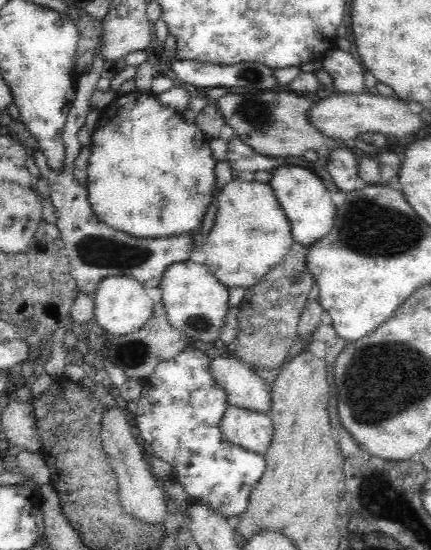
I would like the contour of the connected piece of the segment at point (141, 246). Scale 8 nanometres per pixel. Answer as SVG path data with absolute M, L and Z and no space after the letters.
M98 48L93 55L90 70L77 79L76 97L69 109L62 130L66 154L63 170L57 172L55 169L51 169L41 152L36 154L36 163L40 170L40 176L45 176L50 184L50 199L58 212L56 227L60 230L60 235L64 240L70 275L76 280L78 291L94 293L101 280L107 278L107 276L132 276L143 285L145 290L156 295L167 268L173 263L189 260L189 254L194 249L193 231L181 234L181 236L145 239L115 230L108 224L103 223L93 212L89 202L88 190L78 183L74 175L74 162L82 150L77 139L77 132L85 124L87 111L91 109L90 96L97 89L104 61L105 58L102 56L100 48Z

